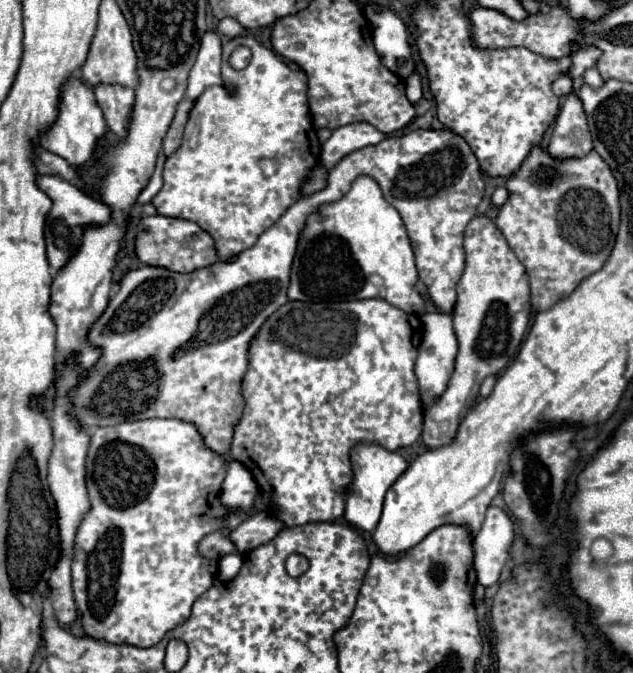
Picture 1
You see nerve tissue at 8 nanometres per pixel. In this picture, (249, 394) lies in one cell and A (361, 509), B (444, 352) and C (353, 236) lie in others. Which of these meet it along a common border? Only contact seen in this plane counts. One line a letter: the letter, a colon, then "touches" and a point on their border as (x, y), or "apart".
A: touches (352, 467)
B: touches (415, 361)
C: touches (357, 299)

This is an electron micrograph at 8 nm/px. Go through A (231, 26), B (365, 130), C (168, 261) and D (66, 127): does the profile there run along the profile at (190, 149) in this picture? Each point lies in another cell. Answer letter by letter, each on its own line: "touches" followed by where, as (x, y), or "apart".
A: touches (237, 35)
B: touches (320, 153)
C: touches (196, 225)
D: apart

